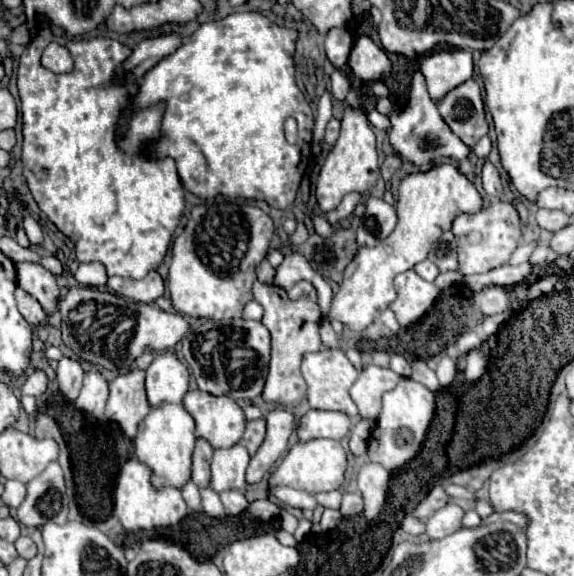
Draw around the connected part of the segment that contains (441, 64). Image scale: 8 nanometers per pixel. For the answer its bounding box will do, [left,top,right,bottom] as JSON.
[421,49,473,103]

